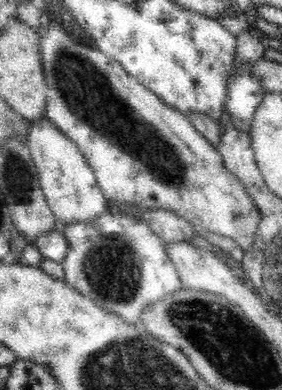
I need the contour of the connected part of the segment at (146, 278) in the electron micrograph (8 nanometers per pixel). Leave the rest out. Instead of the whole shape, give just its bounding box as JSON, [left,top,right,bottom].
[60,214,184,327]

